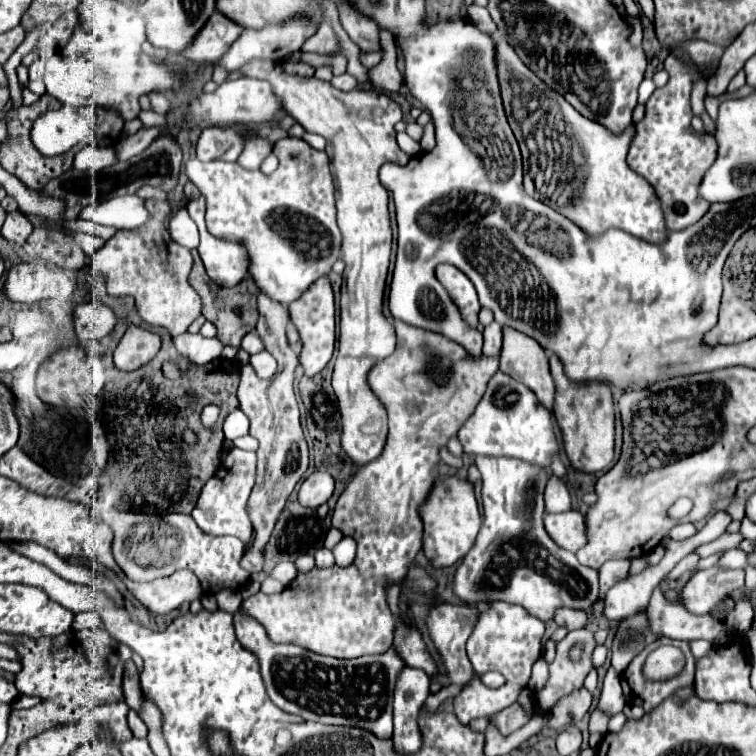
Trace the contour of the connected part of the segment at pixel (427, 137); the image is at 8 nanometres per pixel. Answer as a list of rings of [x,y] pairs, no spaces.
[[[432,122],[424,126],[424,133],[420,140],[420,146],[423,152],[430,152],[436,145],[435,128]]]

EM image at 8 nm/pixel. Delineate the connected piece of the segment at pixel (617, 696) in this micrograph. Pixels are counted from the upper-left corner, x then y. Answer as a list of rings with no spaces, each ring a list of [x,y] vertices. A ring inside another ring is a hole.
[[[610,667],[606,671],[606,677],[604,677],[604,683],[602,683],[602,695],[600,695],[600,703],[598,707],[608,711],[610,715],[622,711],[626,705],[624,701],[624,695],[622,695],[622,689],[620,689],[620,675]]]

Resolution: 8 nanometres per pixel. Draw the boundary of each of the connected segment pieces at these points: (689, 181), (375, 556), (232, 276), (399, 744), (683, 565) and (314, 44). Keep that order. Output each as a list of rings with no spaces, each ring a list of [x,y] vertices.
[[[670,53],[664,61],[664,69],[670,79],[662,89],[654,91],[646,103],[644,119],[636,123],[636,135],[628,151],[628,165],[656,189],[668,231],[682,231],[702,219],[710,209],[710,203],[700,197],[698,187],[716,159],[716,141],[710,135],[694,133],[690,127],[690,89],[694,81],[702,77],[702,67],[684,65]]]
[[[392,321],[392,325],[398,337],[396,351],[382,359],[382,363],[376,363],[368,375],[372,391],[388,411],[388,441],[382,455],[374,459],[374,463],[368,463],[356,471],[332,513],[332,525],[336,525],[344,535],[354,535],[358,545],[356,559],[348,567],[314,567],[308,573],[298,573],[298,577],[282,593],[256,593],[248,597],[242,603],[242,609],[246,615],[256,617],[264,625],[272,643],[294,643],[308,647],[314,653],[338,659],[384,653],[392,645],[396,619],[386,601],[386,587],[402,583],[410,563],[422,549],[422,521],[418,519],[418,505],[426,499],[432,487],[432,471],[436,477],[436,465],[440,461],[438,449],[446,445],[448,439],[456,435],[462,423],[474,413],[484,395],[488,379],[498,371],[498,357],[482,355],[474,359],[454,341],[438,333],[430,333],[402,321]]]
[[[202,195],[196,201],[190,201],[186,209],[200,231],[198,253],[204,261],[208,277],[220,287],[234,287],[248,273],[246,249],[240,243],[222,241],[208,233],[204,225],[204,197]]]
[[[406,667],[398,681],[396,681],[396,691],[394,691],[394,747],[400,753],[416,753],[416,749],[420,749],[420,733],[418,733],[418,711],[424,705],[426,697],[430,695],[430,677],[422,671],[422,669],[412,669]]]
[[[688,553],[670,573],[668,573],[668,579],[678,579],[682,573],[694,573],[698,569],[698,561],[700,561],[700,555],[698,553]]]
[[[324,21],[318,29],[318,33],[314,37],[310,37],[310,41],[304,43],[302,51],[310,51],[310,53],[340,53],[340,45],[338,45],[338,35],[334,33],[332,25],[328,21]]]

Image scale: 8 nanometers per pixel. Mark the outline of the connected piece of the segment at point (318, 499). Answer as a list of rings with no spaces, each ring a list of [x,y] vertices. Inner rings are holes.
[[[314,471],[300,487],[298,501],[304,507],[316,509],[322,503],[326,503],[334,493],[334,479],[326,471]]]

